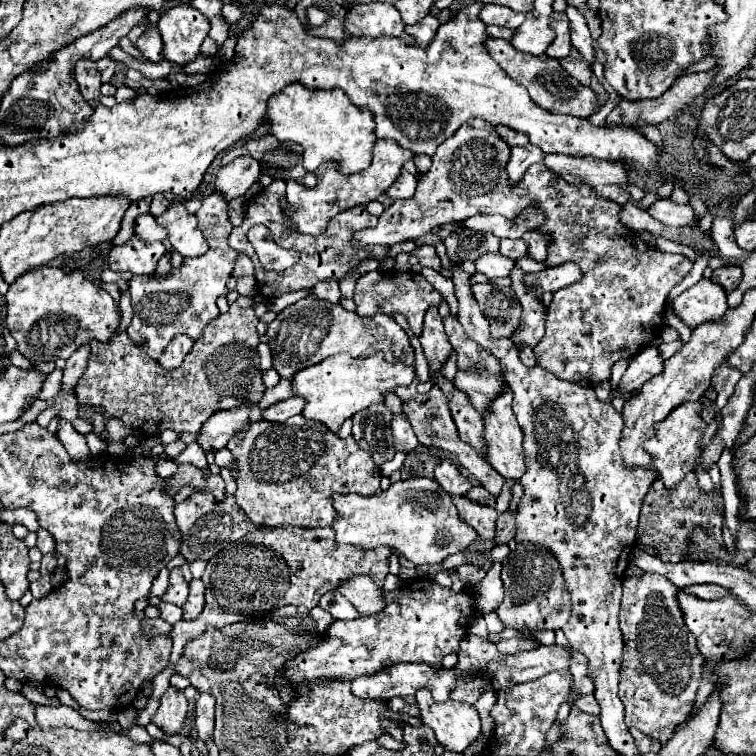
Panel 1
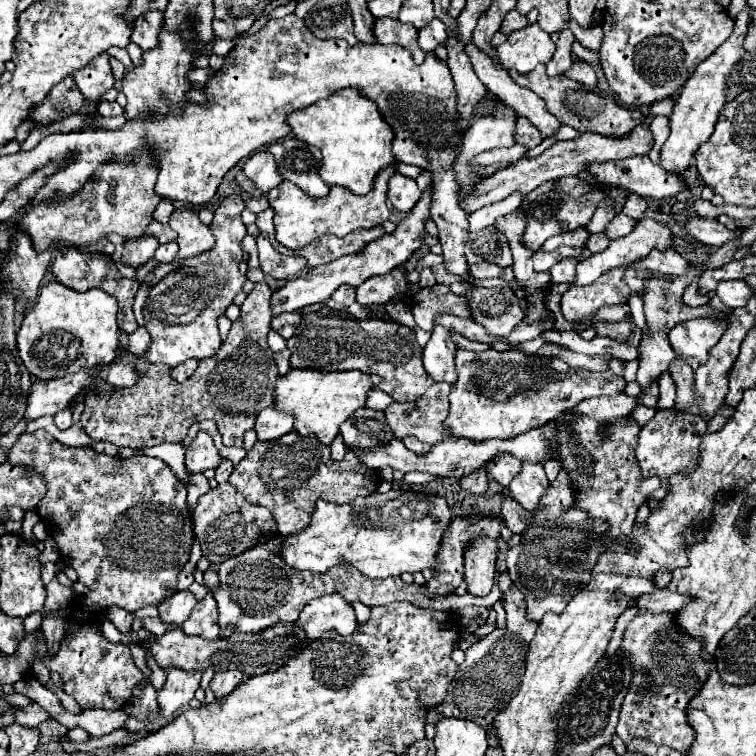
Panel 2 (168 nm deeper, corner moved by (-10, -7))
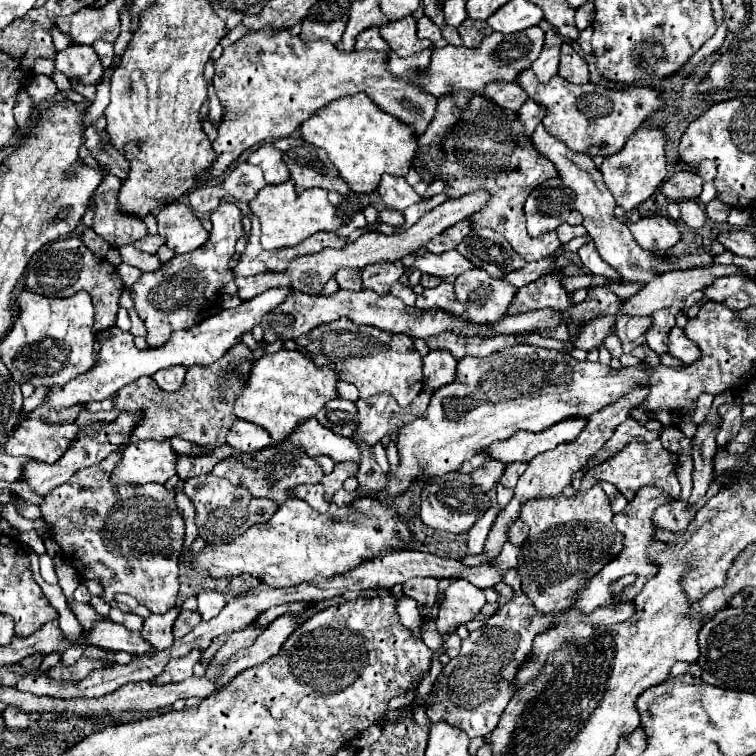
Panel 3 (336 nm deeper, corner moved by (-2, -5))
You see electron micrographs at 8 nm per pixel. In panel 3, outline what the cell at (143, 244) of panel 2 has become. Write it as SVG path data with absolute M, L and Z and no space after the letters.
M106 175L92 195L92 201L96 203L92 229L114 249L136 243L148 233L142 219L124 215L116 209L118 189L120 179L116 175Z

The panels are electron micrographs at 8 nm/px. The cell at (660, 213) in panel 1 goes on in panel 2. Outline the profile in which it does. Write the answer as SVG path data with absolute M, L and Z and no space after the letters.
M690 217L686 221L686 231L690 235L694 235L698 241L706 243L706 245L724 245L732 239L738 239L746 229L744 227L738 227L734 231L726 229L722 223L718 221L712 221L712 219L702 219L702 217Z

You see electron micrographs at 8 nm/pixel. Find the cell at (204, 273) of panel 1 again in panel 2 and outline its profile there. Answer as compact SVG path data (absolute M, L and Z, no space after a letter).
M230 195L226 197L220 207L214 213L214 221L210 225L210 229L214 231L216 237L216 245L198 257L186 259L184 265L180 265L178 269L174 269L172 273L168 273L150 293L144 305L144 321L146 321L146 329L152 335L152 345L146 351L146 359L148 363L162 363L168 367L176 367L180 363L184 363L186 359L206 359L212 357L218 349L220 349L220 331L218 331L218 317L224 315L226 307L232 303L232 299L242 291L244 285L244 275L238 271L238 265L244 257L240 243L246 237L246 225L240 219L240 213L244 211L246 203L240 195Z

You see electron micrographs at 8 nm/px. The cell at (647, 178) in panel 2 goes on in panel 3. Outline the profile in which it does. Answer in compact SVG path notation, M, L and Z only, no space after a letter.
M680 171L660 185L660 193L670 201L698 199L704 181L696 171Z

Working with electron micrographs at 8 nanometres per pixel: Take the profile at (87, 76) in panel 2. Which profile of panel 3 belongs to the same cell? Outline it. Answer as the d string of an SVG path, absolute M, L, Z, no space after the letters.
M71 45L58 52L55 68L82 85L94 85L104 75L104 67L91 45Z

